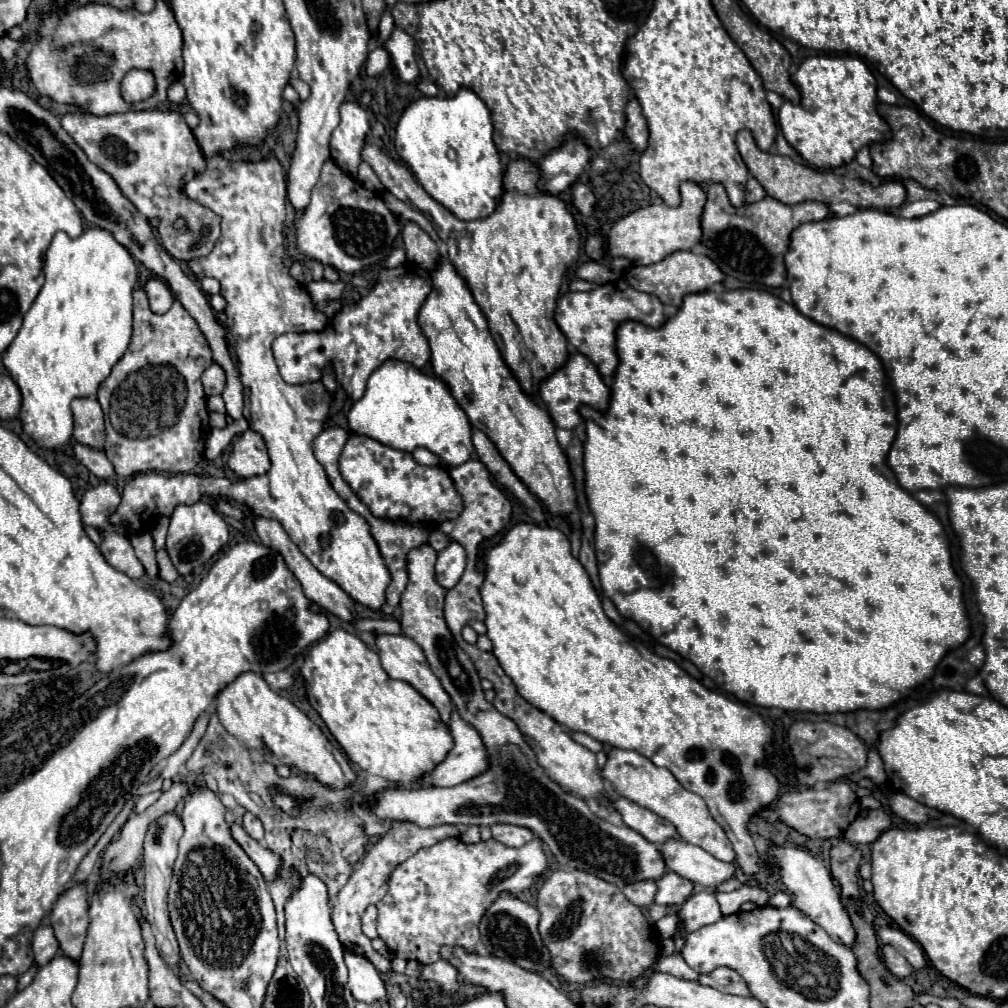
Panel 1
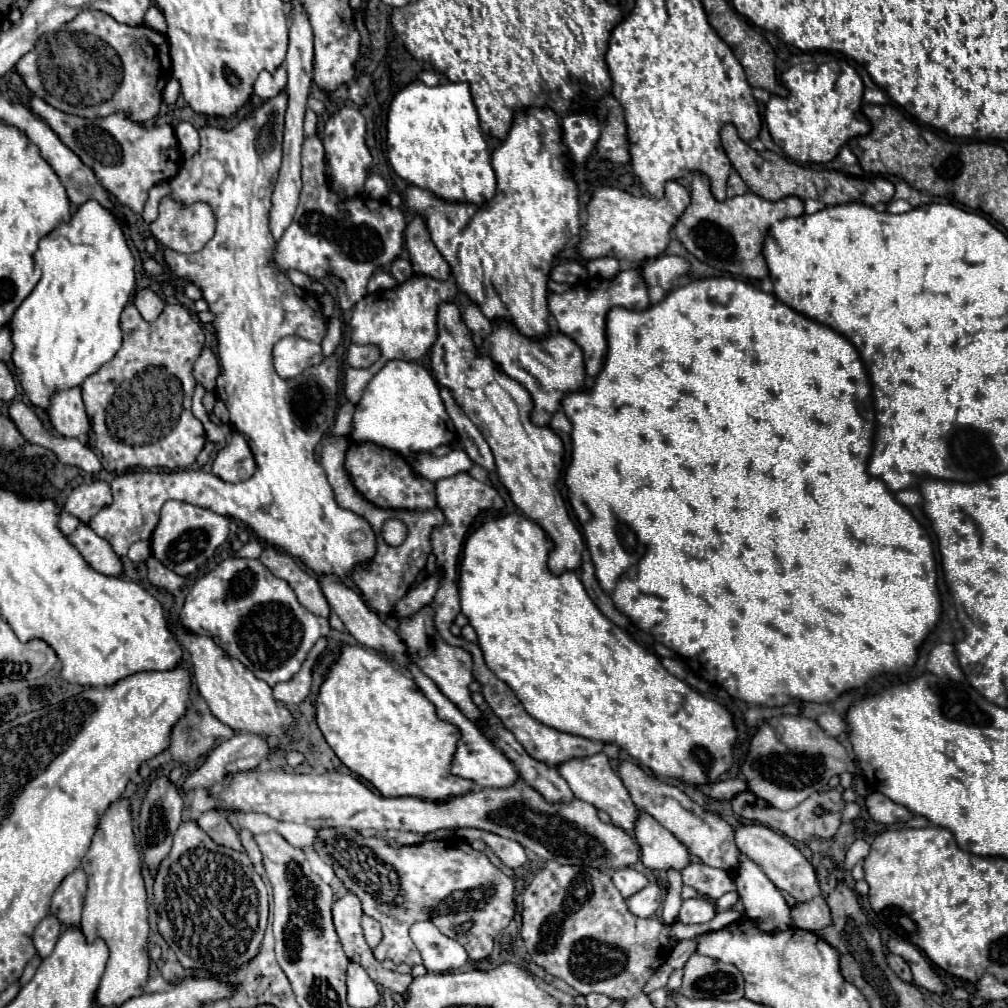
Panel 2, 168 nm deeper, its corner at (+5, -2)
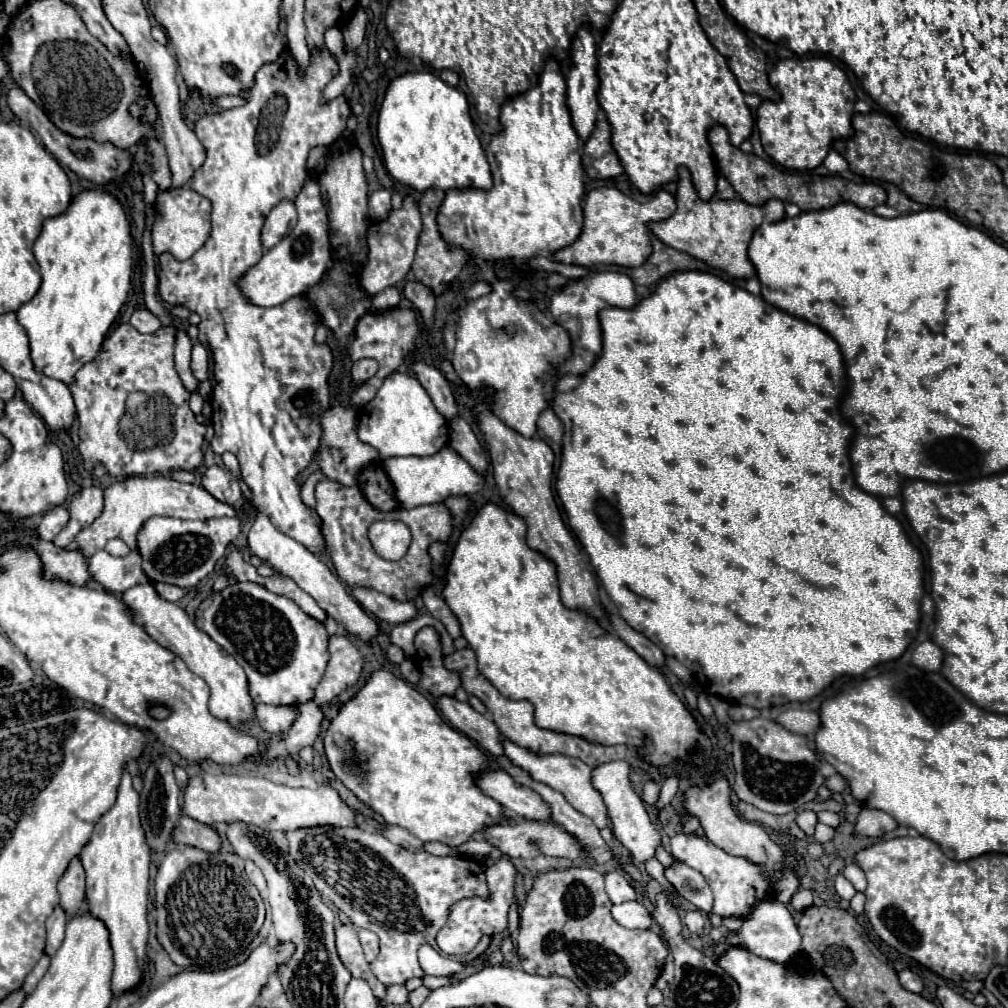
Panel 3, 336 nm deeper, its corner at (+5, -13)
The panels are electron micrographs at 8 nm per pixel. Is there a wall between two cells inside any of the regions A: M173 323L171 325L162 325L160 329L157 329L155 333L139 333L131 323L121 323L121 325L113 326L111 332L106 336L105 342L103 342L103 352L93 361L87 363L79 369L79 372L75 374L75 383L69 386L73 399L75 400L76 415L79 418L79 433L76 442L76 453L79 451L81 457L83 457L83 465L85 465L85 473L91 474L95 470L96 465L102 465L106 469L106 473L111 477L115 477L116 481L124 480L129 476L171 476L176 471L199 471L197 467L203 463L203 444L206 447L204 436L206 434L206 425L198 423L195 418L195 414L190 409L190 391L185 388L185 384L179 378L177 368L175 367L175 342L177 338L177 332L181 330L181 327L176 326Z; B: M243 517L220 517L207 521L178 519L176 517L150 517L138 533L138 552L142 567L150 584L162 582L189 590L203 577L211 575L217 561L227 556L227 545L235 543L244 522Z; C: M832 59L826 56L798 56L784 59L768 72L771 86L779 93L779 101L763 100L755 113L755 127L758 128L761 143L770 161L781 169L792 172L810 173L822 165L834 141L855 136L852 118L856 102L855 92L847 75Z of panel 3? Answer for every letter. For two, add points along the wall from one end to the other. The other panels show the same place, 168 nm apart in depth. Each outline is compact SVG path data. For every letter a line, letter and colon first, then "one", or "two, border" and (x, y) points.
A: one
B: one
C: one

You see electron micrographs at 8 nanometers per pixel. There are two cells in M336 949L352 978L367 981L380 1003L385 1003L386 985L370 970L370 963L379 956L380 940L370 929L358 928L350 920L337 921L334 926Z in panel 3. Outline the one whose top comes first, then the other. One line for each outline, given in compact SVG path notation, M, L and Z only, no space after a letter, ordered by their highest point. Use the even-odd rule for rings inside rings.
M350 920L337 921L334 926L336 949L343 965L351 972L352 978L361 978L367 981L380 1003L385 1003L386 985L383 985L370 970L370 964L365 960L363 947L359 942L358 927Z
M358 928L358 937L363 951L365 954L365 960L369 964L379 956L380 953L380 940L376 933L373 933L370 929Z

